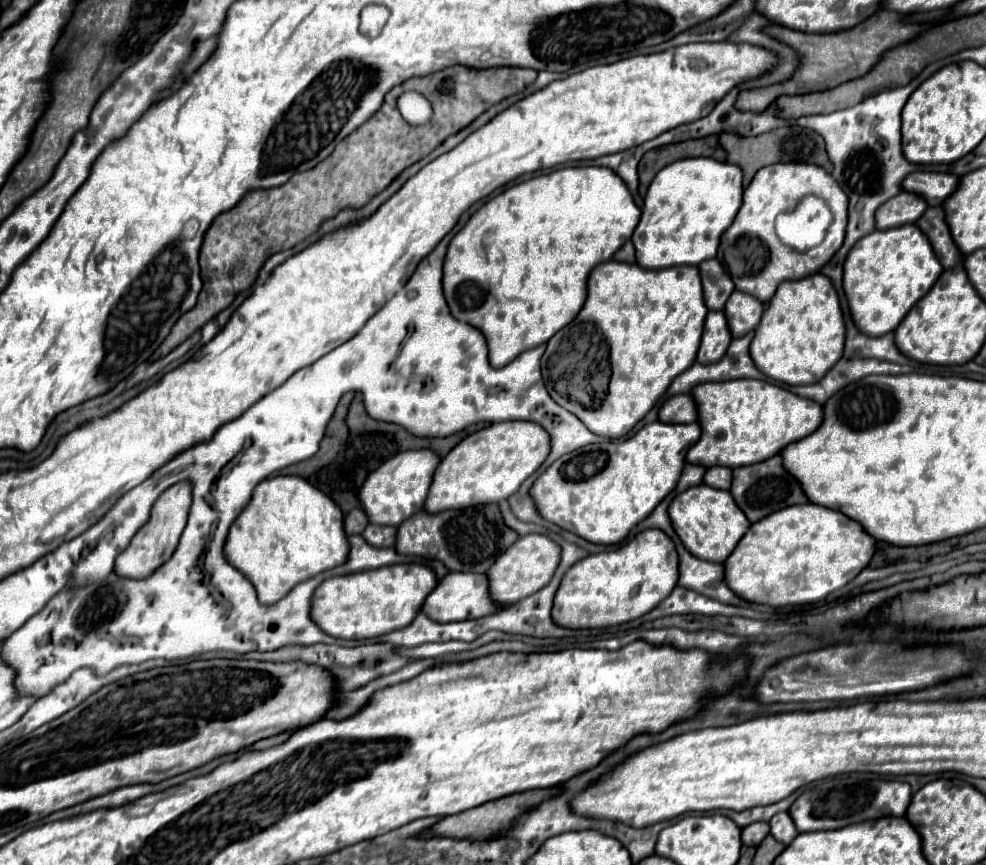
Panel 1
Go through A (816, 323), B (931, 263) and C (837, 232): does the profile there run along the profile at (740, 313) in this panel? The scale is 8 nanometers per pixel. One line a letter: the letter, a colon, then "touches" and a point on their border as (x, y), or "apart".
A: touches (760, 319)
B: apart
C: touches (751, 295)

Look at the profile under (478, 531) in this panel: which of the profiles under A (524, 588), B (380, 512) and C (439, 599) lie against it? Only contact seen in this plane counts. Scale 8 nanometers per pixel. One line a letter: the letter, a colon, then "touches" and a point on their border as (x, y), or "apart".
A: touches (501, 554)
B: touches (409, 516)
C: touches (467, 571)

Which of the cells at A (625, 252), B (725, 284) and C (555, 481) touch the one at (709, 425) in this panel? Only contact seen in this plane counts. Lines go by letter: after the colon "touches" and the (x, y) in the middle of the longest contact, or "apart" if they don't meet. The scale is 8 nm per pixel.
A: apart
B: apart
C: touches (695, 442)

